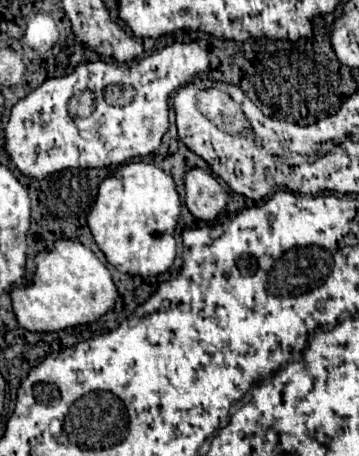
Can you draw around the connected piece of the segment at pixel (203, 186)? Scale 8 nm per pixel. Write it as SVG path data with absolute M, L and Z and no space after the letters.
M198 168L186 174L186 206L198 220L214 220L226 204L228 194L212 174Z

